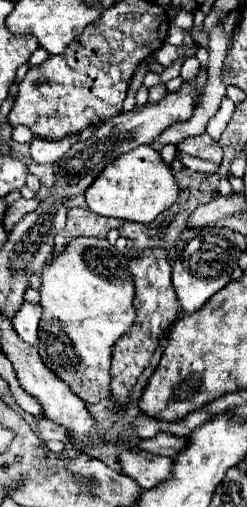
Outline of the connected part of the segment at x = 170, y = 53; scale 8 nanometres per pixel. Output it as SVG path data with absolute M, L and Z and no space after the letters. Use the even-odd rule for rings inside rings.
M164 43L154 55L156 55L156 59L160 61L160 65L168 67L168 65L172 65L172 61L174 61L176 57L180 57L180 55L190 57L190 55L194 55L194 53L196 53L196 45L192 45L190 49L184 49L184 47L174 47L174 45L170 45L170 43Z

